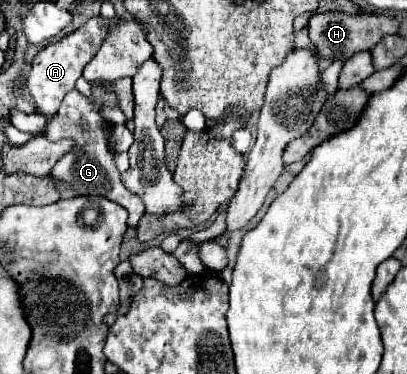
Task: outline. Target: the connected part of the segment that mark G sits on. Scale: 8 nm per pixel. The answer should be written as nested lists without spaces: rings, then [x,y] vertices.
[[[68,92],[62,100],[58,116],[48,126],[46,138],[50,140],[76,138],[76,146],[54,166],[52,176],[60,178],[60,182],[64,182],[64,186],[72,188],[76,194],[96,194],[96,196],[100,194],[112,202],[118,202],[128,210],[128,224],[136,228],[140,218],[144,216],[144,202],[140,202],[140,198],[136,198],[130,190],[126,190],[120,180],[120,172],[116,170],[112,150],[108,148],[106,130],[104,130],[106,124],[108,122],[102,118],[98,106],[92,100],[84,98],[80,92]]]

